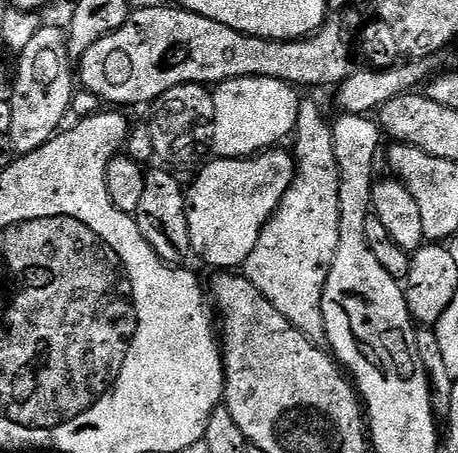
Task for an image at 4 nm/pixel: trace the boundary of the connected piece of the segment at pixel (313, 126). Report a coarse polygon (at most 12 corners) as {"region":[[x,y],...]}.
{"region":[[301,102],[293,182],[243,273],[325,342],[339,248],[330,119]]}

